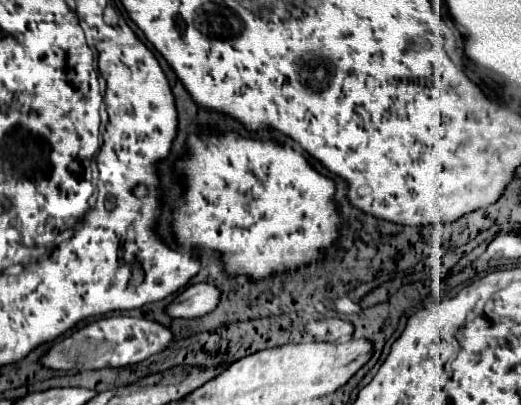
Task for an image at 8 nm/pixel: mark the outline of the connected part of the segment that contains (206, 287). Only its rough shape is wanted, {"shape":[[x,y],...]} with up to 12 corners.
{"shape":[[191,284],[165,306],[171,318],[201,318],[221,292]]}

